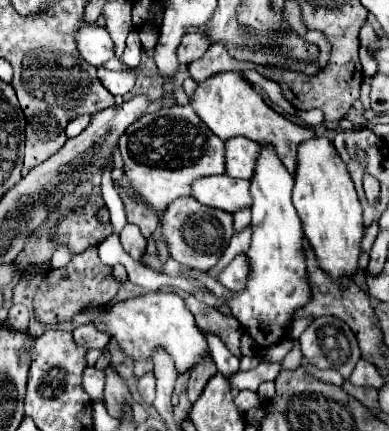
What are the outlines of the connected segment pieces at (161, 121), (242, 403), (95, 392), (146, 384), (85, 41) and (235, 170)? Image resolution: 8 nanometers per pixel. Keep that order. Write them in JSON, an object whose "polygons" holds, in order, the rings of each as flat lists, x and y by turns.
{"polygons":[[[192,105,160,109,140,117,120,139,124,173,144,203,158,211,168,209,168,203,192,195,192,181,206,175,224,173,224,141,216,137,204,121,192,111]],[[240,391,240,395,234,401,236,401,236,407,246,415,252,407,256,407,260,403,260,397,256,391]],[[88,367,84,371,84,389,92,399,104,399,104,371]],[[148,373,148,375,144,375,144,377,140,377,140,379,138,379,138,393,140,393,140,397,142,397,148,405,152,405,152,403,154,403,156,379,154,379,154,375,152,375,152,373]],[[82,23,80,31,76,33,76,41,82,57,94,67,100,67,114,57,114,43,104,27]],[[234,137,226,141,226,175,236,179,252,179,252,171,256,169,256,151,260,151,258,143,252,143,246,137]]]}

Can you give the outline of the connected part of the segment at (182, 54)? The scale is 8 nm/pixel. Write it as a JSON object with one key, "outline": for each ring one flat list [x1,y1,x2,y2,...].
{"outline":[[192,31,192,33,188,33,188,35,184,35,184,39,180,41,180,47,178,47,178,61,182,63,182,65,190,65,194,59,198,59,204,51,208,49,208,43,206,43,206,39,200,35,200,33,196,33,196,31]]}

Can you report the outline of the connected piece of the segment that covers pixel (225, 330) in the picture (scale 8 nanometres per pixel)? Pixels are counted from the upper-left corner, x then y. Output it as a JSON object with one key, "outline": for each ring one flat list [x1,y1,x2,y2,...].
{"outline":[[186,297,186,307,192,311,192,315,196,317,196,325,206,331,206,333,214,333,222,339,222,343,226,345,226,349,236,355,238,359,242,357,240,353,240,337,242,337,242,329,240,323,232,317,222,315,220,311,206,307,204,303,196,301,194,297]]}

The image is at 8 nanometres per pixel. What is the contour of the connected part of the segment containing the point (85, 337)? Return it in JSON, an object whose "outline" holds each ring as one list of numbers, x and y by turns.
{"outline":[[84,323,74,329,74,341,86,349,102,349,110,343,110,335,96,327,96,323]]}

